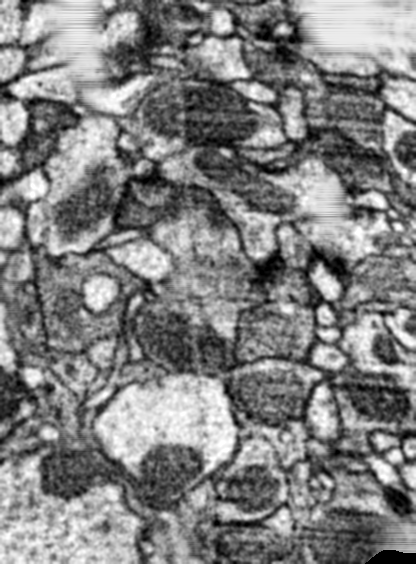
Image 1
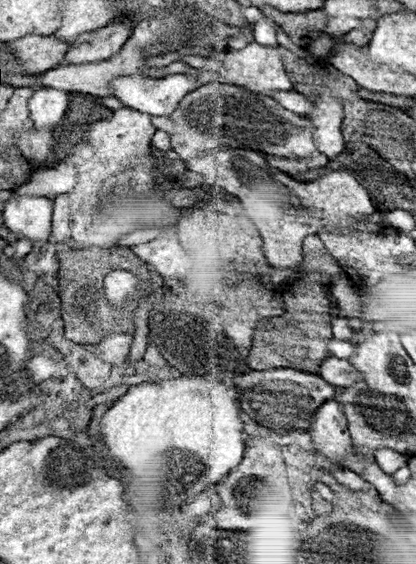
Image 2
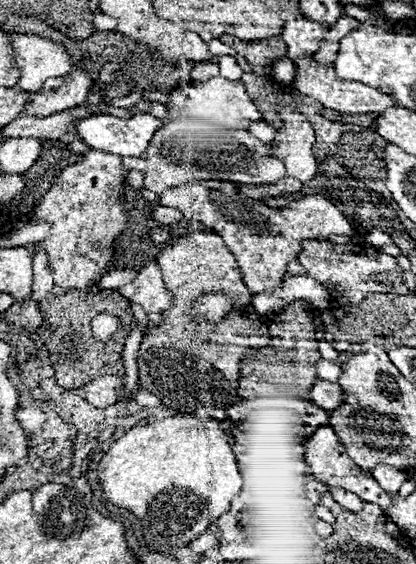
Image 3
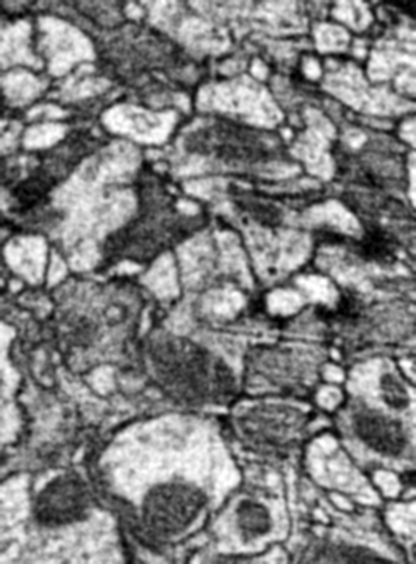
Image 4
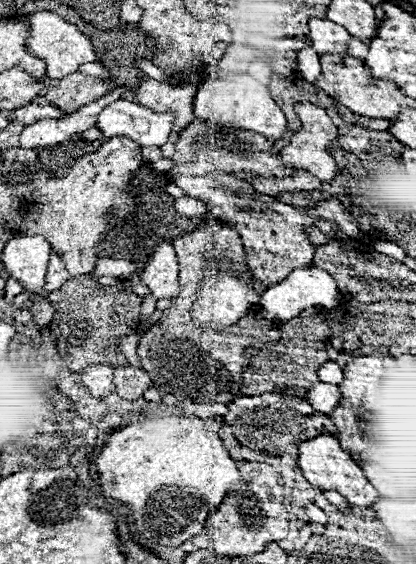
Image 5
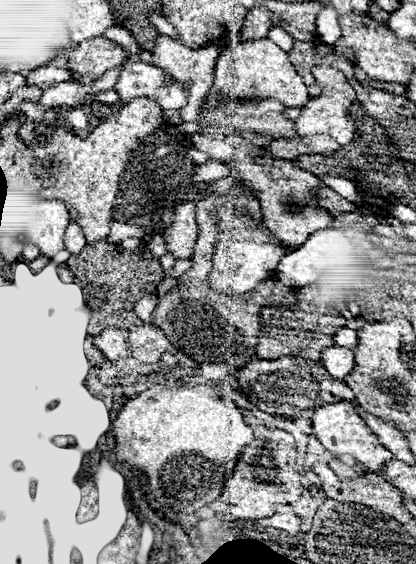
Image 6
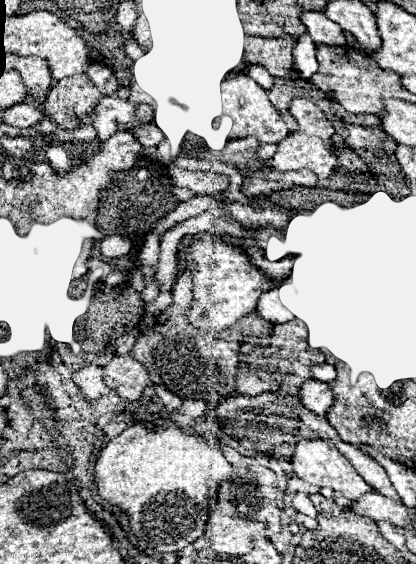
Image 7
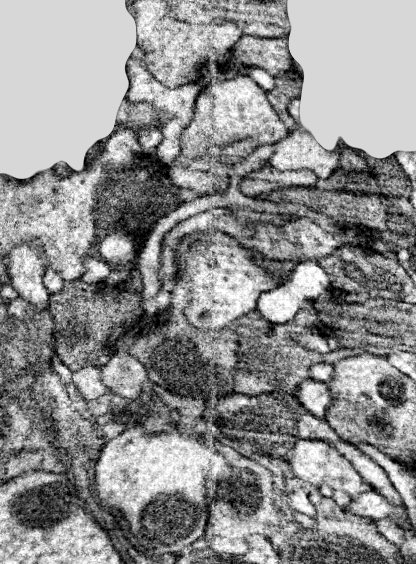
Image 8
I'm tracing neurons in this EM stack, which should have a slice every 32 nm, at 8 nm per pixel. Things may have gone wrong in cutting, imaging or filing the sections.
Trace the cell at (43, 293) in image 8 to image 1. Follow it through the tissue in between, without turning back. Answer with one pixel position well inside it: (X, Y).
(4, 228)

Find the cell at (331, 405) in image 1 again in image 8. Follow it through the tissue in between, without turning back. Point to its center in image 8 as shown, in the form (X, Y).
(316, 463)

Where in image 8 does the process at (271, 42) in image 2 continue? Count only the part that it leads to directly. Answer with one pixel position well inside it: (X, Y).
(265, 80)

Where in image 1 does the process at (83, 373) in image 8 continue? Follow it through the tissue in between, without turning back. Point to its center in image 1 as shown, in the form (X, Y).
(102, 352)

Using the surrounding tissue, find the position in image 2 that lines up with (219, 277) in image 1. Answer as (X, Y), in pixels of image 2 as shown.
(241, 284)

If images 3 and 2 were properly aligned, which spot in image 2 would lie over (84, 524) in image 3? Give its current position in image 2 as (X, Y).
(81, 479)

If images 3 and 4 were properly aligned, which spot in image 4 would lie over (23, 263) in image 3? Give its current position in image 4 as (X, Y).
(39, 246)

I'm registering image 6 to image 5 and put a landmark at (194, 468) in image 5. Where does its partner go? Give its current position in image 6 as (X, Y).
(211, 432)

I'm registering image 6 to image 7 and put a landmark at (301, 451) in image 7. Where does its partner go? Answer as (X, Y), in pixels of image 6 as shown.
(319, 416)

